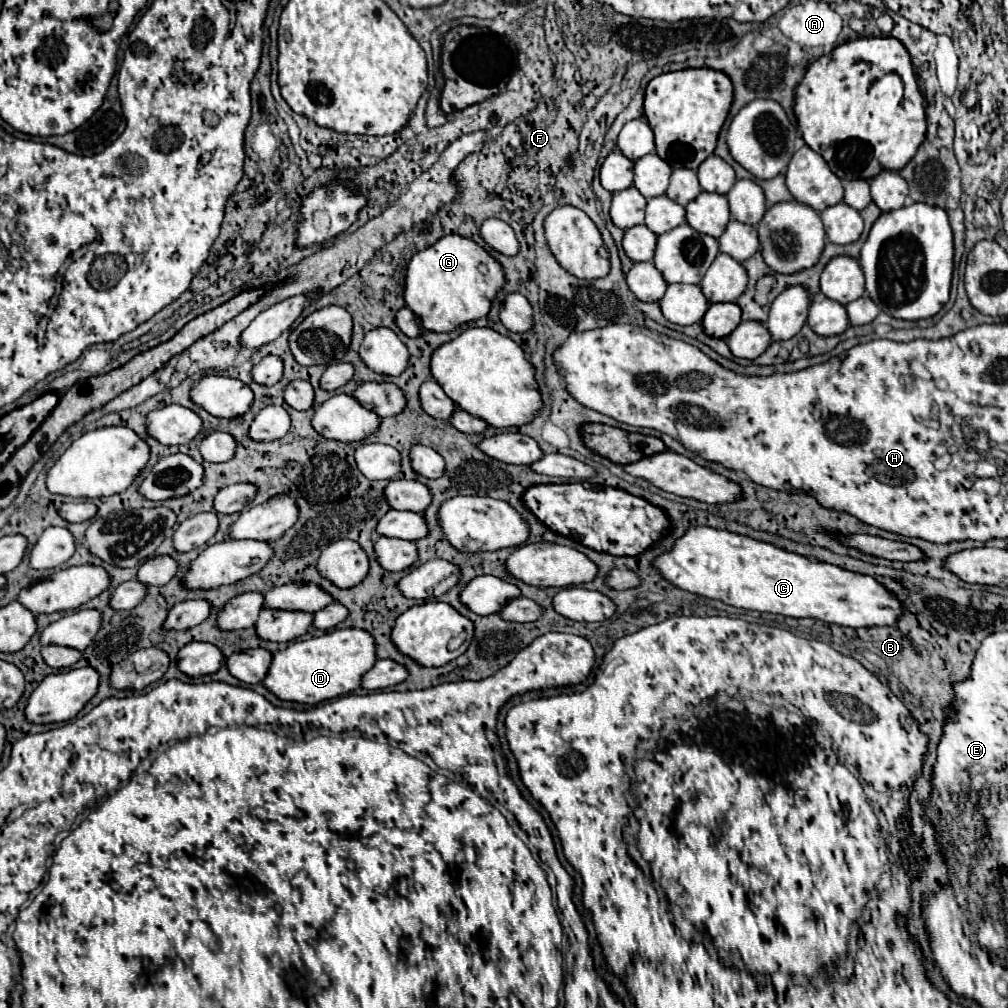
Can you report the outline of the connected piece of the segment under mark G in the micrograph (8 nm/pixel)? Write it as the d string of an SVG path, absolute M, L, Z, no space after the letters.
M446 235L410 259L404 279L404 301L426 331L450 333L462 323L486 317L502 285L504 273L500 263L478 243L460 235Z

